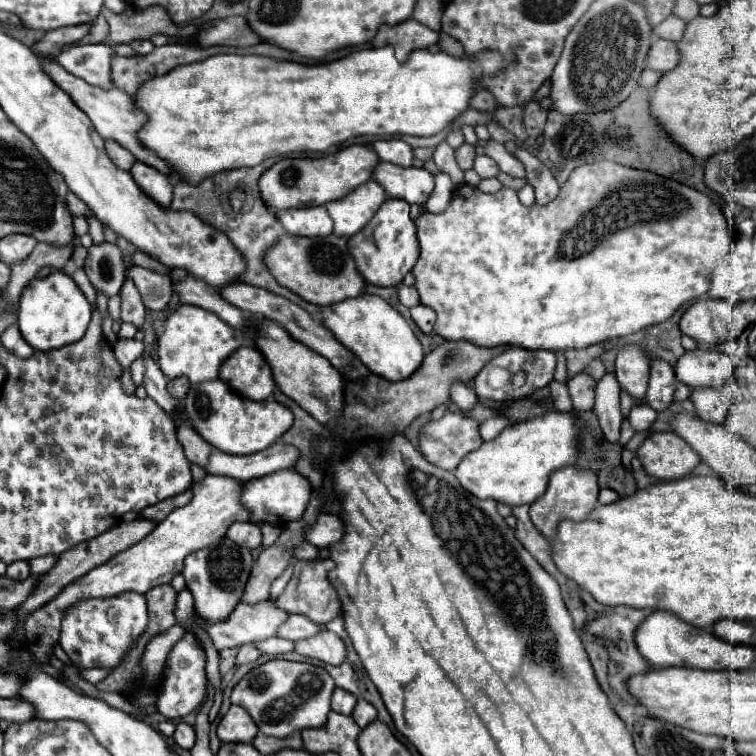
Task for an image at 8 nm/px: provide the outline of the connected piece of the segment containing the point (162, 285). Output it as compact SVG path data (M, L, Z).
M129 267L125 271L125 277L131 279L135 283L135 287L139 289L145 307L159 311L165 309L169 299L171 299L171 285L169 279L161 277L159 273L153 273L149 269L143 267Z

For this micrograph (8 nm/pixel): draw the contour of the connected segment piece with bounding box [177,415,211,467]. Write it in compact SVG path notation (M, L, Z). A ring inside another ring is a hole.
M185 415L185 425L177 425L177 437L179 437L179 443L185 451L185 457L191 463L205 467L209 453L211 453L211 445L207 441L203 441L201 435L191 427L191 421L187 419L187 415Z

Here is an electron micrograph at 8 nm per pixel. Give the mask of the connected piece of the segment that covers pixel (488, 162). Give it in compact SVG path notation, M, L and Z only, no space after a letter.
M487 155L475 157L475 167L473 169L479 173L481 179L485 179L485 177L497 177L497 173L499 173L497 163L491 157L487 157Z

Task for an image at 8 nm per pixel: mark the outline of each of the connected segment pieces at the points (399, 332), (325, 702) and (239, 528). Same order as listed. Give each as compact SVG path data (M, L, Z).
M361 293L355 299L347 299L321 309L321 325L325 325L341 345L355 353L361 363L375 375L389 381L401 381L409 377L423 361L425 353L409 323L381 297Z
M267 661L249 671L233 689L231 703L243 707L261 733L269 737L287 737L301 729L321 727L331 711L331 695L335 683L323 667L295 661Z
M233 523L229 529L227 529L227 537L241 545L241 547L247 547L247 549L255 549L255 547L261 547L261 529L259 525L255 523Z

